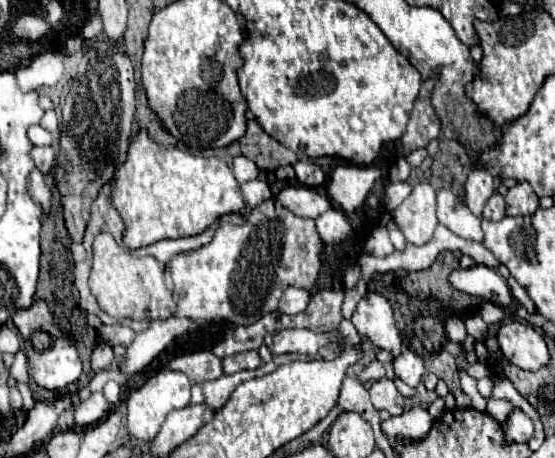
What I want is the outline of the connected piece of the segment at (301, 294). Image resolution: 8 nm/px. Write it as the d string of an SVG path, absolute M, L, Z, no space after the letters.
M289 286L283 290L283 296L279 300L279 312L283 314L297 314L303 312L309 303L309 292L303 288Z

